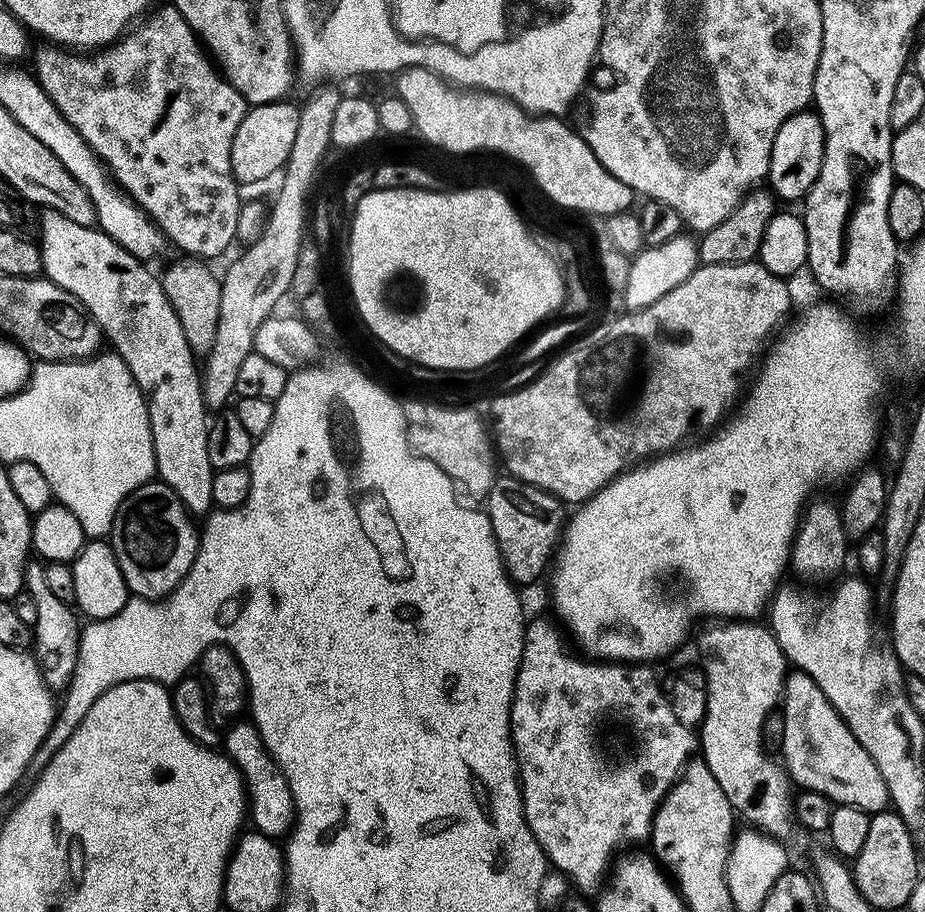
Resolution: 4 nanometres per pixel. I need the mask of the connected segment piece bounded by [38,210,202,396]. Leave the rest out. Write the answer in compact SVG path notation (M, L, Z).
M45 211L38 220L39 232L43 275L74 294L94 318L103 339L112 343L111 351L126 362L142 395L190 396L190 388L198 387L202 372L186 334L182 334L182 322L162 290L160 276L99 227L78 226L60 212Z

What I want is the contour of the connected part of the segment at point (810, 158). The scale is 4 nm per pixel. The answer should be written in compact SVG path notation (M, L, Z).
M815 111L795 112L790 118L786 118L786 122L782 122L782 126L778 126L778 134L774 138L766 177L767 187L777 201L803 201L818 178L818 170L822 170L823 157L824 127Z

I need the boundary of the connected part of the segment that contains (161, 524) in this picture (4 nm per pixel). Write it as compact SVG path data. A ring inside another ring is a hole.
M153 478L147 484L138 486L122 501L116 511L112 523L110 543L114 550L114 558L118 558L118 566L122 570L122 578L126 582L129 593L142 600L163 600L172 595L177 586L184 580L184 575L190 570L196 552L200 548L198 528L192 525L193 517L185 508L182 498L170 490L170 486L159 478Z

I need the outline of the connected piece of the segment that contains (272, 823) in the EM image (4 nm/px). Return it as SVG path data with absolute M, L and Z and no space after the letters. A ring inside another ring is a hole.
M244 720L235 723L232 727L234 728L226 738L224 750L244 778L248 814L250 820L254 822L253 827L266 837L275 840L283 839L291 833L295 824L295 804L288 779L277 766L276 760L269 755L255 723Z

